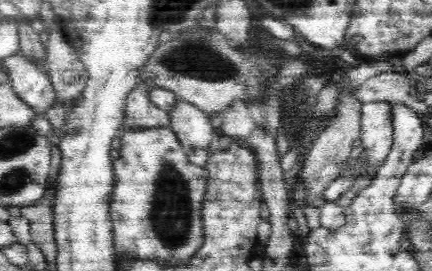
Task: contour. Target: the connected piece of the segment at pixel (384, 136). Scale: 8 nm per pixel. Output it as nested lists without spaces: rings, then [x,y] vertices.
[[[385,101],[365,103],[361,113],[359,138],[366,161],[364,174],[360,175],[371,176],[375,174],[375,170],[377,173],[378,168],[385,162],[392,147],[393,125],[390,103]]]

